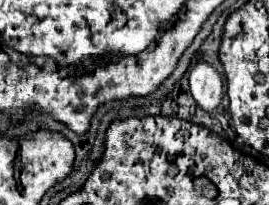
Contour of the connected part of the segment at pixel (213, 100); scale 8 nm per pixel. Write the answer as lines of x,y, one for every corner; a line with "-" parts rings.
199,60
189,70
189,84
191,84
191,96
203,110
213,110
221,104
223,98
221,76
205,60

